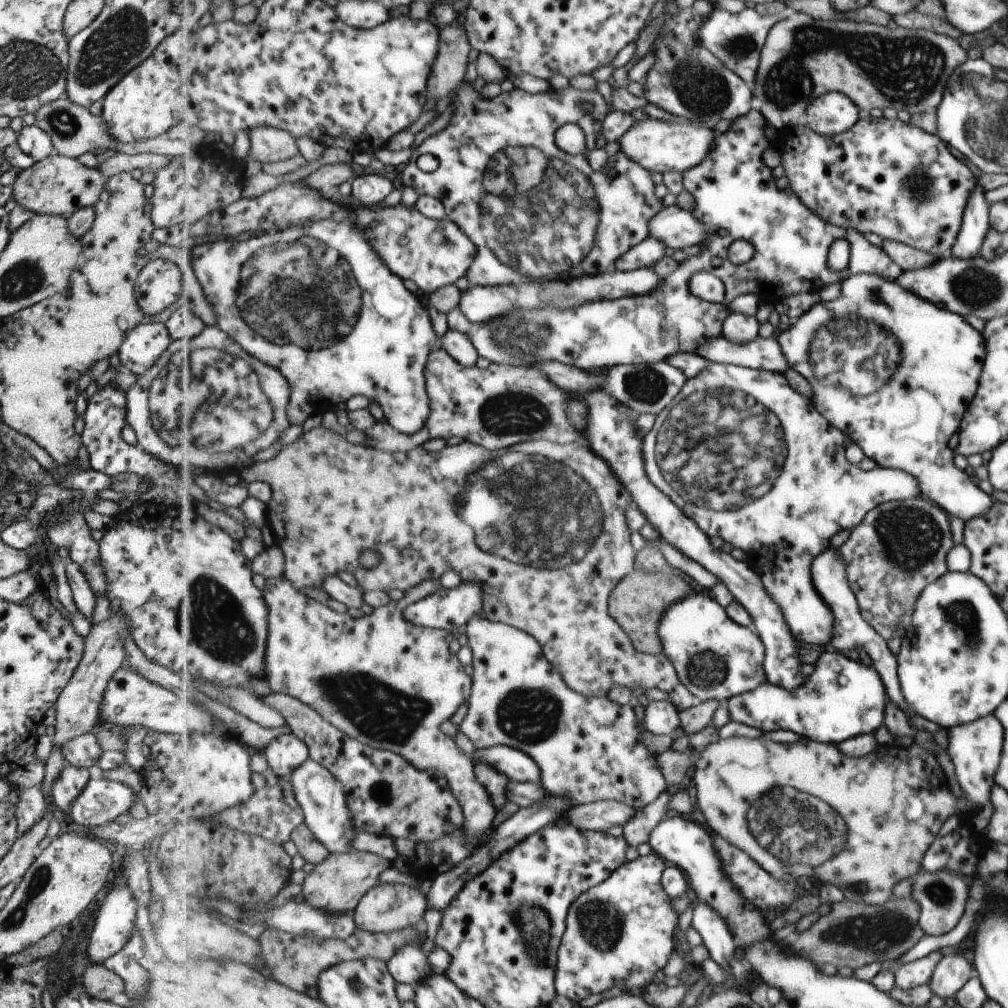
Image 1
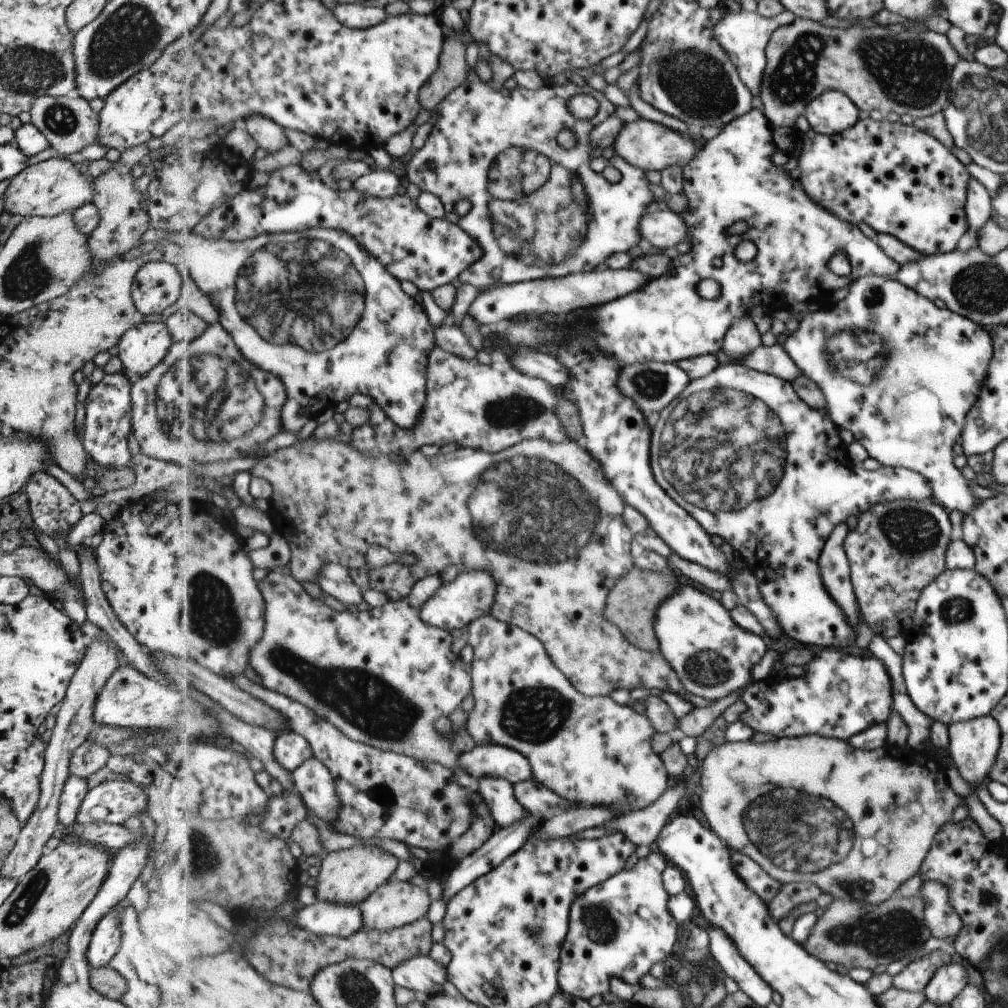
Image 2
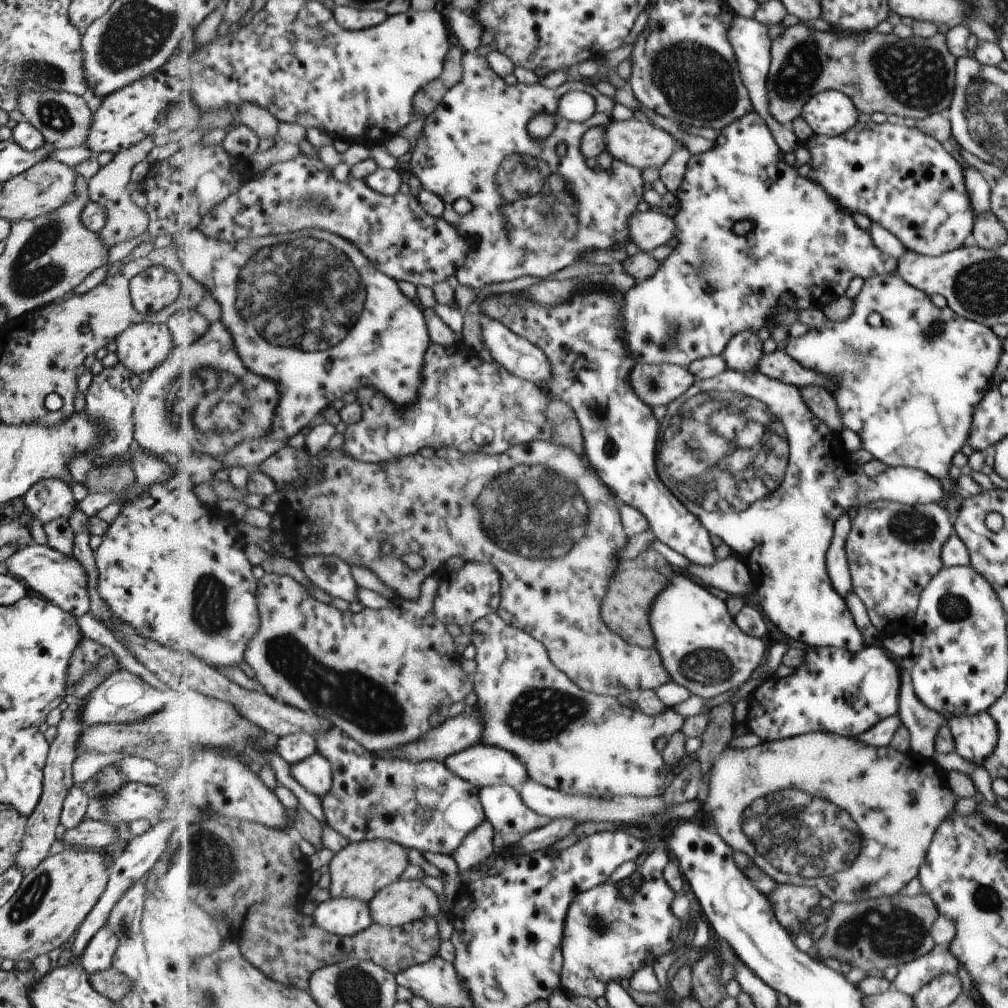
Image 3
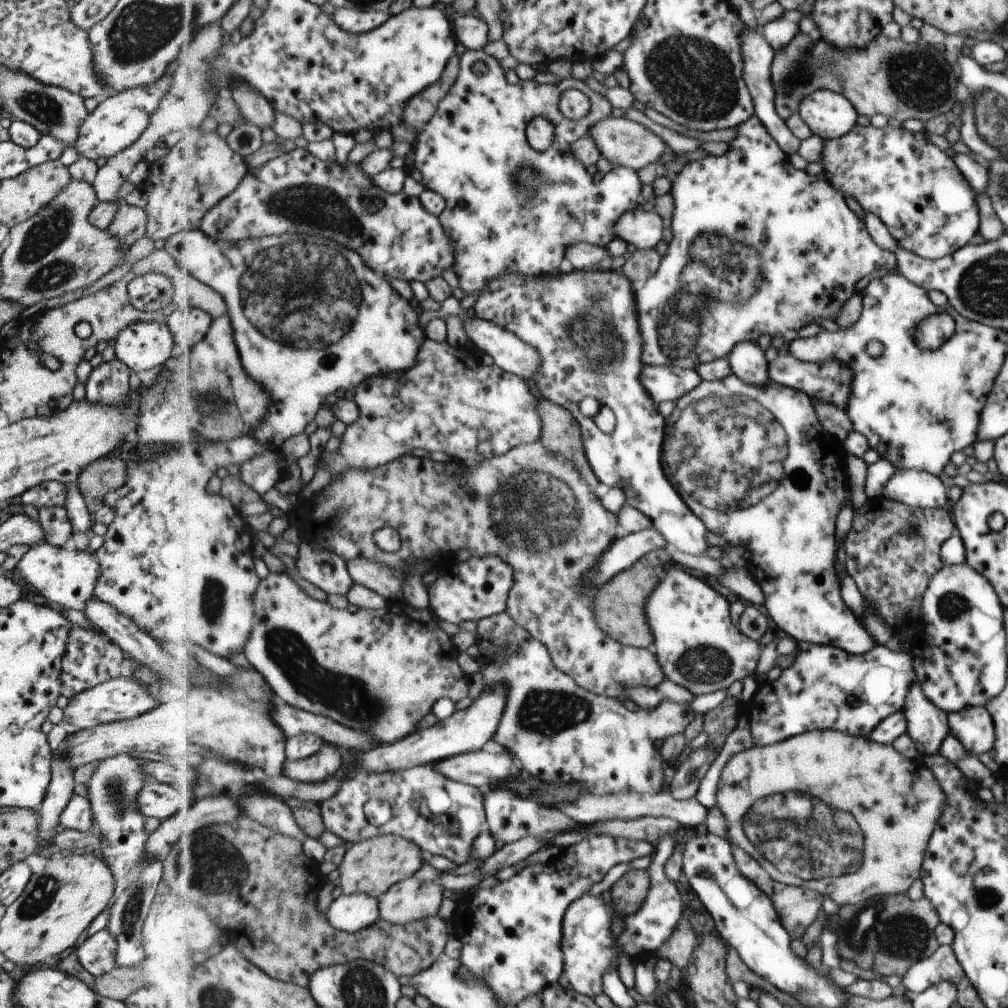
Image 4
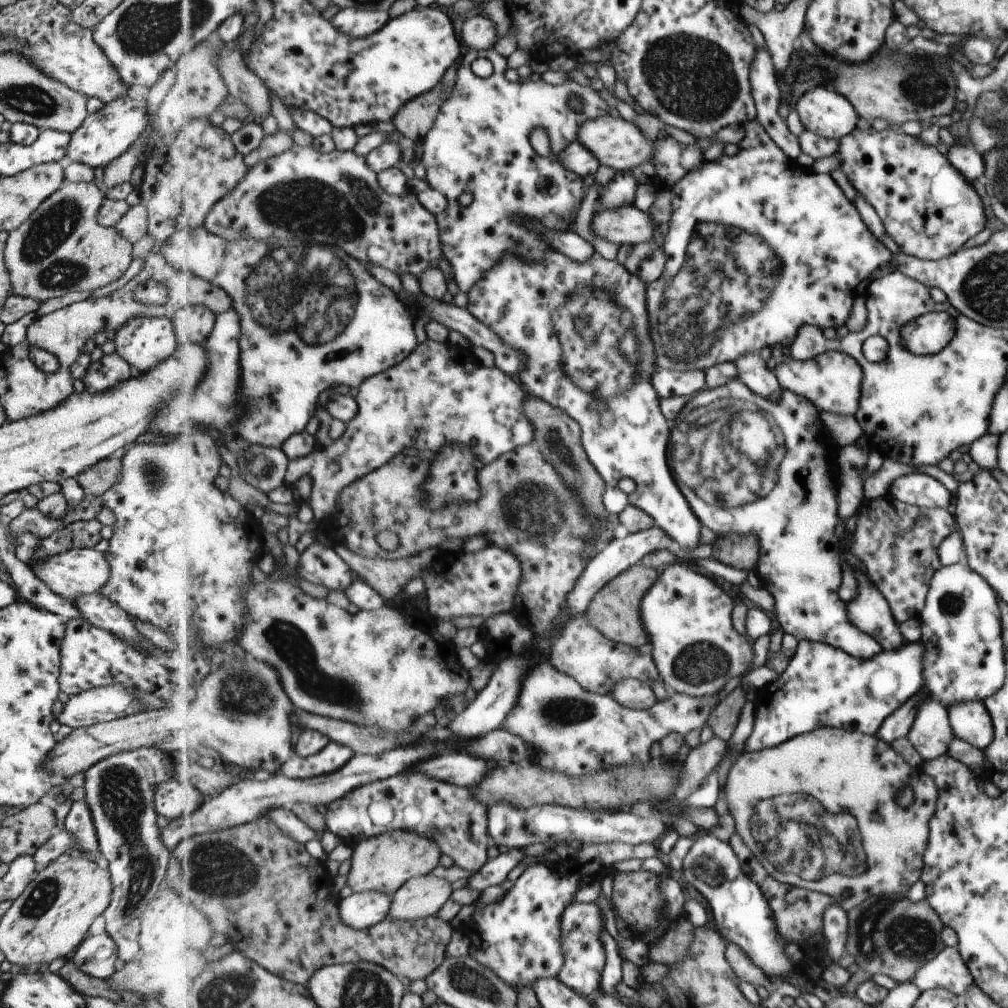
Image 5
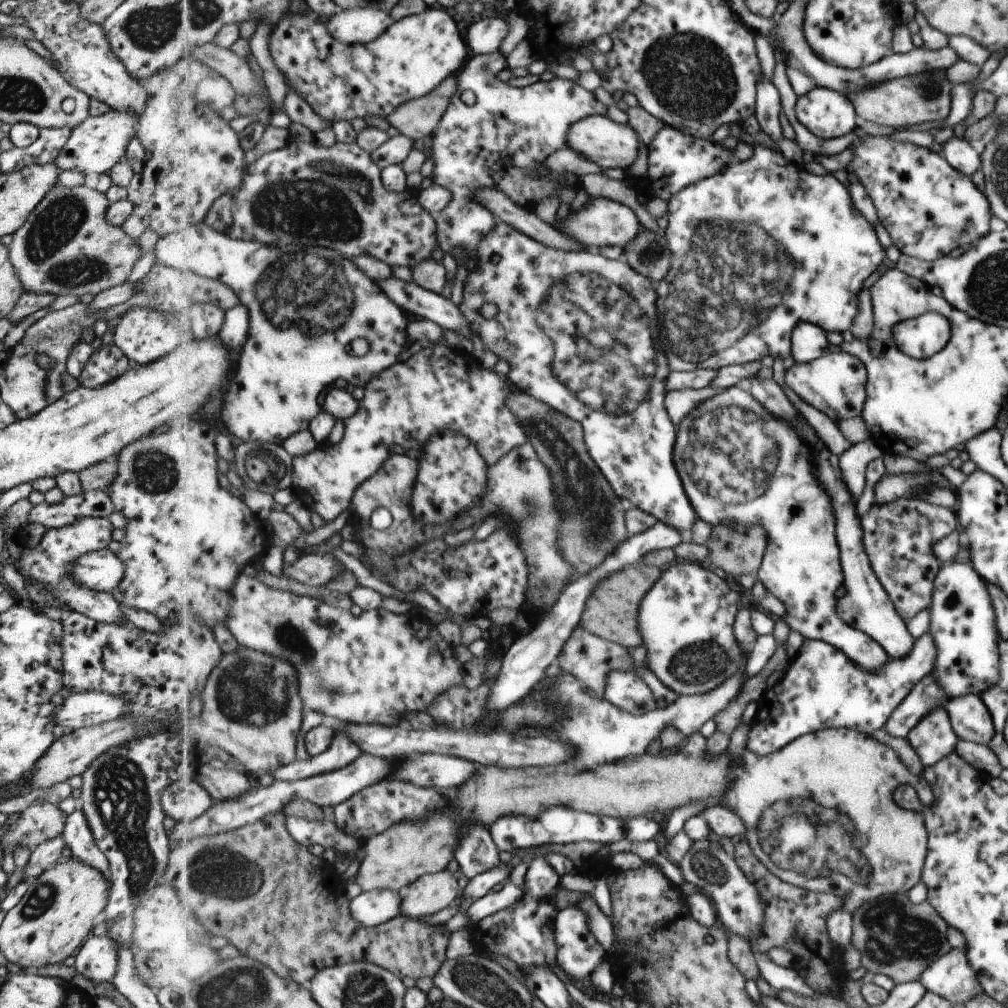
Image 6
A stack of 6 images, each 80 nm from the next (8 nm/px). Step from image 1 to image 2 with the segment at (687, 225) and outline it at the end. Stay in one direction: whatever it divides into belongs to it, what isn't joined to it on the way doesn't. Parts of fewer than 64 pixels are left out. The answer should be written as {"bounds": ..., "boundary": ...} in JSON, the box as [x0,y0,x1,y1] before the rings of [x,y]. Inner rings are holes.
{"bounds":[640,208,690,249],"boundary":[[[668,208],[649,210],[640,222],[640,233],[647,246],[661,249],[671,248],[682,240],[690,240],[688,226],[682,214]]]}

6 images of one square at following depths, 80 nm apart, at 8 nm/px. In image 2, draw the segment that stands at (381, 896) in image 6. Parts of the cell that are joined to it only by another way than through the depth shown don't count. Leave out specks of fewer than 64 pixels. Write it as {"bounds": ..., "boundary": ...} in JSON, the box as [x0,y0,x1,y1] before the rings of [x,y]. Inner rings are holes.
{"bounds":[291,900,364,939],"boundary":[[[317,900],[312,905],[302,906],[291,917],[298,927],[307,929],[309,932],[321,935],[333,935],[347,939],[358,933],[364,926],[364,914],[359,905],[348,905]]]}

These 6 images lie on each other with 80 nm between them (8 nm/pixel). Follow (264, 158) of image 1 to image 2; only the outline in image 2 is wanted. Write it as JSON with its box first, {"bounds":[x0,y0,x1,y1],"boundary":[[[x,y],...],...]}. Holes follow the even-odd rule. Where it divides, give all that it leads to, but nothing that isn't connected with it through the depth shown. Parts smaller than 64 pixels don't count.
{"bounds":[242,114,291,154],"boundary":[[[252,114],[243,120],[242,124],[267,154],[278,153],[281,149],[291,145],[286,130],[271,117]]]}

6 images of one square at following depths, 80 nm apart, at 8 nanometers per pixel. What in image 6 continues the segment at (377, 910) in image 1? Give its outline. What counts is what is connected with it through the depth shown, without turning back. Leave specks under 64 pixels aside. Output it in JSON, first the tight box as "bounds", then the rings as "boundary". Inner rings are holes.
{"bounds":[402,869,462,919],"boundary":[[[447,869],[422,876],[410,886],[409,896],[404,898],[402,914],[414,919],[431,916],[457,903],[462,893],[457,876]]]}

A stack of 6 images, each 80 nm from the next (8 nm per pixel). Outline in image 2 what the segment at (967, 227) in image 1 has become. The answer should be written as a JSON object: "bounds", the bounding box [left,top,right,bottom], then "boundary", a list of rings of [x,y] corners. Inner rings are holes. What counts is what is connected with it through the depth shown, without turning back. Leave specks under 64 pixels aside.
{"bounds":[965,177,990,240],"boundary":[[[973,177],[967,184],[967,203],[965,207],[968,233],[976,240],[976,230],[990,218],[990,197],[987,190]]]}

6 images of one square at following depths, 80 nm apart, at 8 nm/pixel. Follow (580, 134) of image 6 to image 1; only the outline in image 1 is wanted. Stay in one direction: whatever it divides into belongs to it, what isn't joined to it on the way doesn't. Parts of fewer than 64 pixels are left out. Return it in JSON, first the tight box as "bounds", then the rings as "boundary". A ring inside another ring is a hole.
{"bounds":[620,118,717,172],"boundary":[[[646,118],[637,121],[620,140],[621,152],[643,165],[649,172],[681,172],[688,171],[704,162],[715,147],[717,136],[707,125],[699,125],[695,121],[690,124],[679,124]]]}

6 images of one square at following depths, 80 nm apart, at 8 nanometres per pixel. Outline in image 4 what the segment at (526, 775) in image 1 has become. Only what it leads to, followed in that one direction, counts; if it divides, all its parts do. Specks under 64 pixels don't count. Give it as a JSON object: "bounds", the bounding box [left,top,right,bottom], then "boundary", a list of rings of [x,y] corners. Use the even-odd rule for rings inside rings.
{"bounds":[433,739,519,788],"boundary":[[[493,739],[485,743],[483,750],[469,751],[467,754],[459,754],[446,758],[433,764],[443,776],[449,776],[457,782],[473,784],[477,788],[489,788],[489,784],[503,782],[515,774],[519,774],[519,768],[515,766],[515,760],[503,745]]]}

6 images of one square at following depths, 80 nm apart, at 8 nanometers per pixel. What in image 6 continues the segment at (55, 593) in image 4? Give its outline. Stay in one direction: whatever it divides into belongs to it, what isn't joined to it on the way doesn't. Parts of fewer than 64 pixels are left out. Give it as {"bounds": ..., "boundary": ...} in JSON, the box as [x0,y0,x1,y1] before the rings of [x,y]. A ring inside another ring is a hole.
{"bounds":[70,549,124,593],"boundary":[[[101,549],[76,559],[70,573],[83,586],[110,593],[122,578],[124,566],[115,553]]]}

